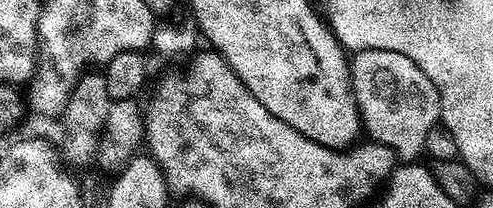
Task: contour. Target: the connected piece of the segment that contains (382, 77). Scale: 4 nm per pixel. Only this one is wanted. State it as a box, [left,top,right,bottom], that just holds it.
[351,49,440,161]

